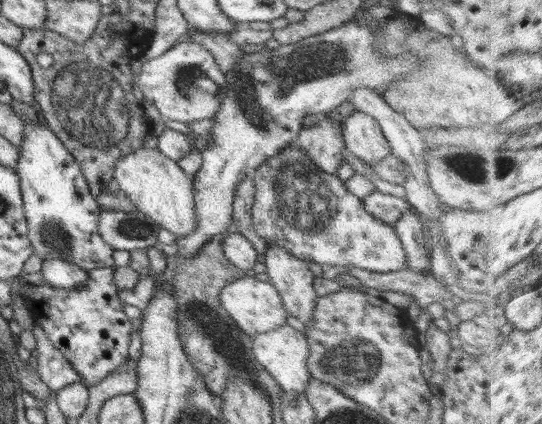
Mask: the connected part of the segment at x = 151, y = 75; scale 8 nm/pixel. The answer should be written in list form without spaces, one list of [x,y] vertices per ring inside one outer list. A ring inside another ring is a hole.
[[[189,39],[178,40],[170,49],[164,51],[164,54],[148,59],[148,62],[143,62],[140,72],[134,73],[133,78],[133,85],[140,88],[143,98],[152,102],[162,116],[186,124],[193,120],[212,119],[222,103],[222,97],[226,95],[226,85],[228,84],[225,73],[218,68],[214,56],[204,46]]]

